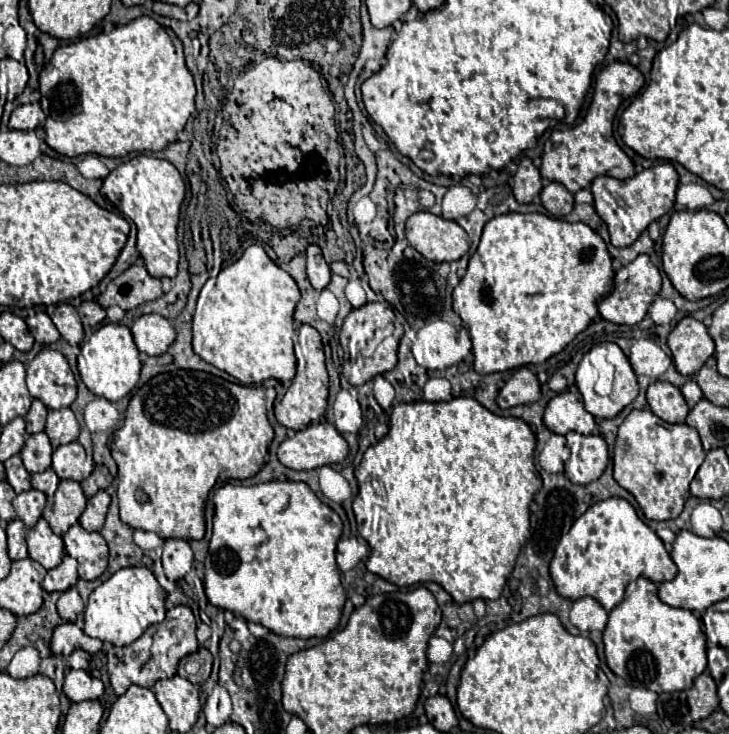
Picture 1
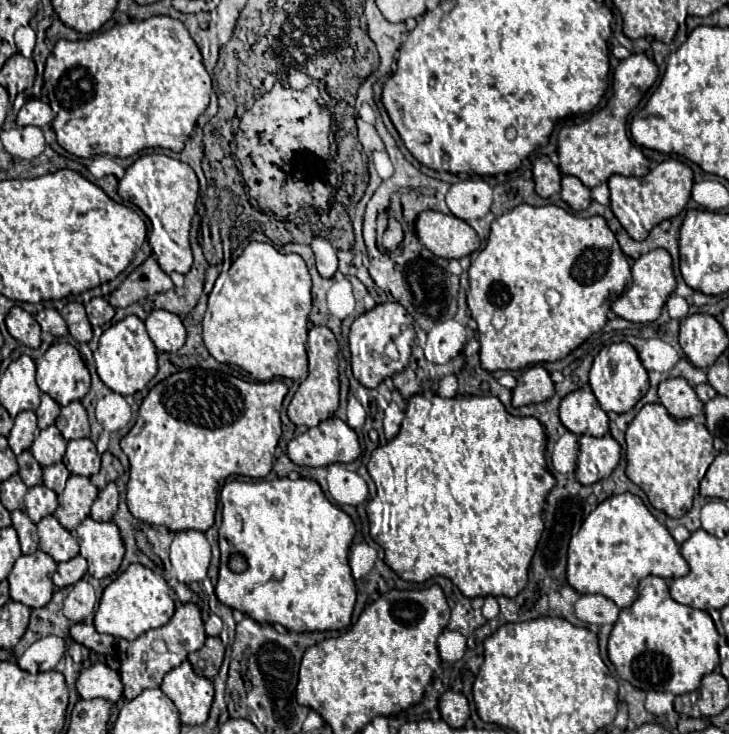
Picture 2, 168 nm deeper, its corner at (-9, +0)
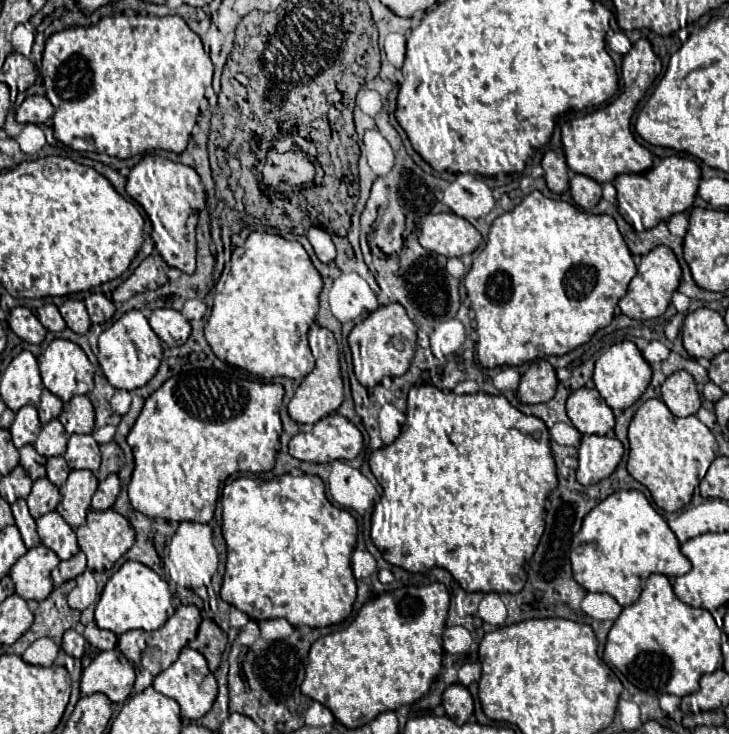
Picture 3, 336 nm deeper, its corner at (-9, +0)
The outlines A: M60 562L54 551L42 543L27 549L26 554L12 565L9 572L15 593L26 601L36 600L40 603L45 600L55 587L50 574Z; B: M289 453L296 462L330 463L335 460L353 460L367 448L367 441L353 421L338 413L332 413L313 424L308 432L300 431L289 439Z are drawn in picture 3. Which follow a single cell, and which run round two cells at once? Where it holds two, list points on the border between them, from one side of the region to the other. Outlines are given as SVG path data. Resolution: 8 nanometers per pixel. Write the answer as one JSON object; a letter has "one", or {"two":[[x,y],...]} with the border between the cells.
{"A":"one","B":"one"}

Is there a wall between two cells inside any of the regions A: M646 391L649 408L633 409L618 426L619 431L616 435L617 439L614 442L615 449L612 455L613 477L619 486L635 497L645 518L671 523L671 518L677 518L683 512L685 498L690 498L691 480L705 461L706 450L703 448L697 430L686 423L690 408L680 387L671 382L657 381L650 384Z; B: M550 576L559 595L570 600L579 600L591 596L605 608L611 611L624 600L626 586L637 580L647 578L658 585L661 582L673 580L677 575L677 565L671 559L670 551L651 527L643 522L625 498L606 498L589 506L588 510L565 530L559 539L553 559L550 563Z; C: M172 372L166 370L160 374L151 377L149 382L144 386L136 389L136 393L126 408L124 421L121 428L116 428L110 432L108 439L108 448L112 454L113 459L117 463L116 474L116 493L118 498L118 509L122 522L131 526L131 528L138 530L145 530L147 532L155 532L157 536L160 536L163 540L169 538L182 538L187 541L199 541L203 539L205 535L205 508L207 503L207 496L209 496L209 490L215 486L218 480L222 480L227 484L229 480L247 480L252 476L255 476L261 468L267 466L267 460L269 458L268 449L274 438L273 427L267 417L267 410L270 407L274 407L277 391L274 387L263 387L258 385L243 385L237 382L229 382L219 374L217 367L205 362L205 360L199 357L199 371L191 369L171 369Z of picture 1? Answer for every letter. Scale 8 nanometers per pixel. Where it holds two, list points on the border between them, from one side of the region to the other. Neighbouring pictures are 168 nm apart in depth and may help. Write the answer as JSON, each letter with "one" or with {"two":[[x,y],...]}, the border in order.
{"A":{"two":[[649,408],[668,423],[685,423]]},"B":"one","C":"one"}

